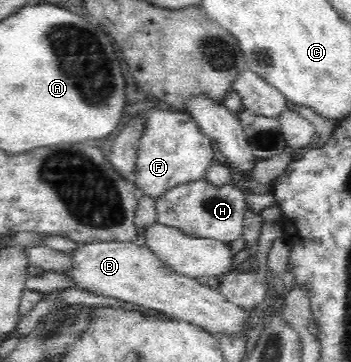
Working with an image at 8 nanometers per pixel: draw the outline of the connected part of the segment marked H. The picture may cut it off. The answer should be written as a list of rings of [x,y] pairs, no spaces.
[[[202,177],[188,183],[176,184],[154,200],[157,223],[175,227],[184,235],[223,242],[234,241],[243,235],[246,195],[232,183],[216,186]]]

